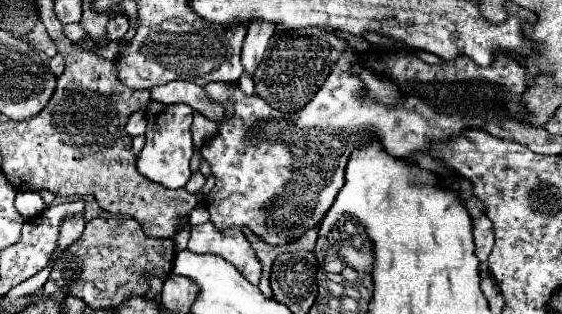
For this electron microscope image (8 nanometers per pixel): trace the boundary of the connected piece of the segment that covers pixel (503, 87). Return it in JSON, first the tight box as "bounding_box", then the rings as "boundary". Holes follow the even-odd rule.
{"bounding_box":[203,49,527,245],"boundary":[[[351,49],[343,51],[339,59],[331,67],[331,75],[327,77],[325,85],[317,91],[317,95],[293,115],[281,113],[271,109],[263,103],[261,97],[245,97],[239,87],[231,83],[209,83],[205,85],[211,99],[221,101],[227,109],[225,119],[221,121],[219,133],[203,145],[203,157],[207,157],[211,171],[215,175],[216,183],[207,200],[211,221],[215,227],[249,227],[257,237],[261,237],[269,245],[285,245],[289,241],[299,239],[305,231],[315,227],[329,207],[333,205],[337,193],[345,185],[345,165],[351,157],[351,151],[365,147],[367,143],[379,137],[381,147],[393,157],[405,157],[411,151],[419,151],[427,139],[431,141],[447,141],[453,135],[459,135],[463,129],[479,129],[489,121],[521,121],[527,117],[521,107],[521,95],[527,89],[527,71],[509,55],[495,55],[495,63],[491,67],[481,67],[459,55],[453,61],[441,61],[437,65],[427,65],[417,57],[393,57],[381,55],[381,51],[367,51],[355,53]],[[359,63],[361,67],[371,69],[375,75],[391,79],[405,101],[395,107],[387,107],[375,103],[371,99],[363,99],[363,81],[351,73],[351,65]]]}

